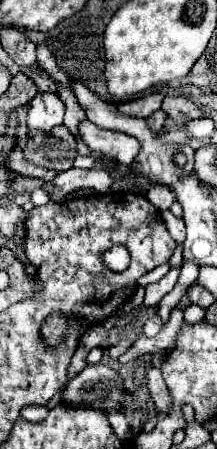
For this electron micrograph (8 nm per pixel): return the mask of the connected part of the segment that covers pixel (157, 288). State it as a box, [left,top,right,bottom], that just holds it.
[144,269,180,307]

